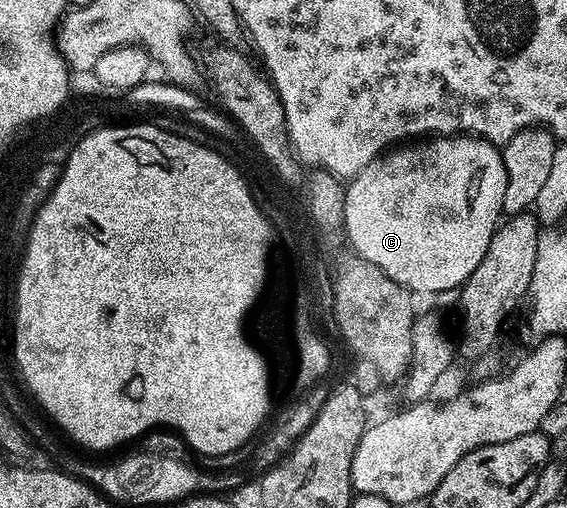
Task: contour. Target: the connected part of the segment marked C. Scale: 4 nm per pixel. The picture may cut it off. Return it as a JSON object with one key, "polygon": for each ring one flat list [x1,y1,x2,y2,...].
{"polygon":[[459,133,402,145,373,159,360,174,349,180,342,218,344,235,354,246,351,247,353,254,376,265,376,269,407,291,453,292,461,288,472,269,484,261,484,253,488,253,488,245,504,215,505,188,502,152,487,139]]}

